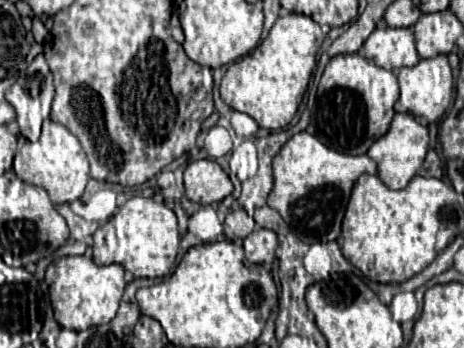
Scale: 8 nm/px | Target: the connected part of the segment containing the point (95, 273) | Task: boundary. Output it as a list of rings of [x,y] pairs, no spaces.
[[[66,256],[52,262],[46,268],[46,284],[48,284],[56,322],[62,328],[80,332],[92,326],[108,324],[116,316],[126,280],[124,280],[124,268],[118,264],[98,266],[94,264],[94,260],[86,256]]]

